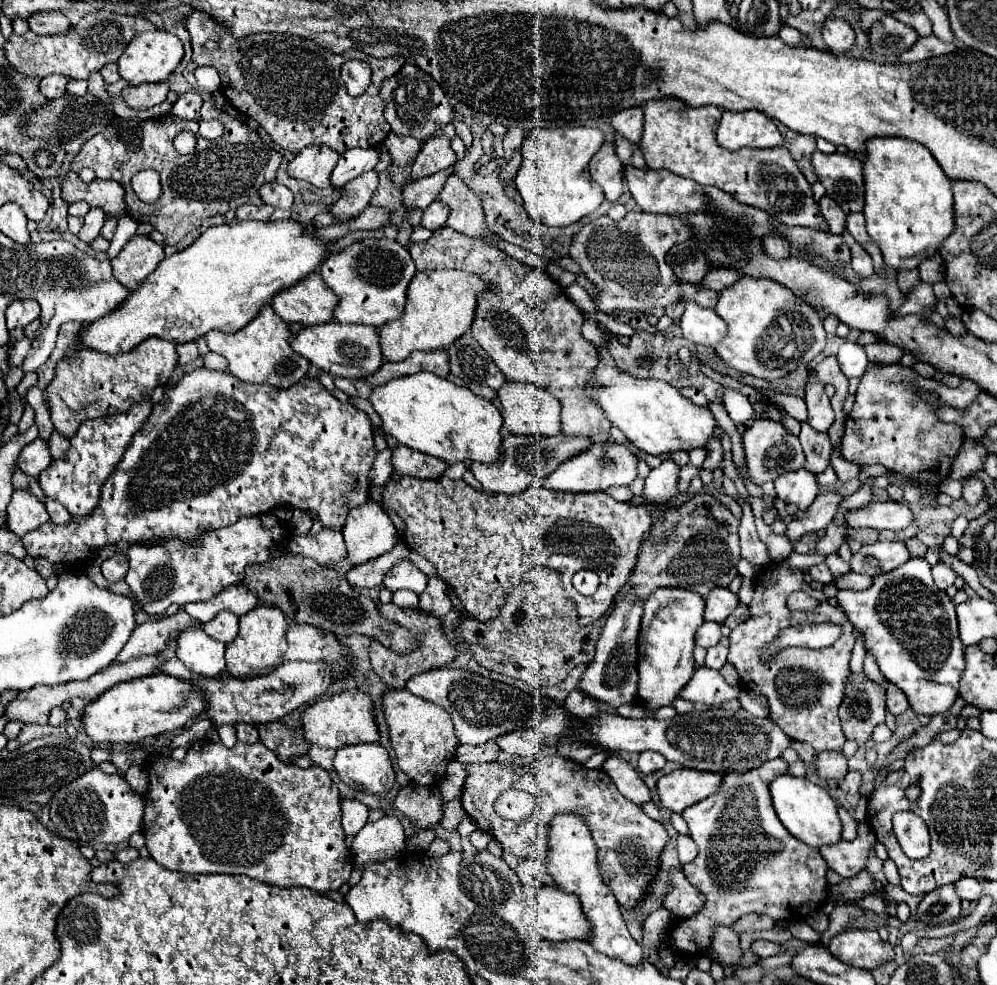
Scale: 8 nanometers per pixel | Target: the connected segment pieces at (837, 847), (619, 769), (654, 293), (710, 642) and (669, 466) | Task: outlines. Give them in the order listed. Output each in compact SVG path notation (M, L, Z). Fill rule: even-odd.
M863 825L861 833L857 835L855 841L839 841L835 845L825 845L821 847L821 855L827 861L827 865L837 871L841 877L855 877L857 873L865 871L867 861L869 861L869 853L875 847L875 833Z
M613 755L605 761L603 765L605 773L609 773L609 777L613 779L613 783L617 785L617 789L633 803L643 805L651 801L651 793L647 789L647 785L643 783L643 779L639 777L639 773L635 769L631 769L629 763L625 763L621 757Z
M631 211L621 221L601 215L593 223L581 227L581 231L575 235L571 257L597 287L599 297L595 299L595 305L603 313L611 315L613 309L647 311L651 307L667 307L679 301L713 309L717 305L717 291L677 281L665 261L667 249L687 241L685 233L691 233L691 227L669 215Z
M703 623L695 633L695 643L705 649L717 645L719 639L721 639L721 625L717 623Z
M665 459L657 469L651 469L649 477L645 479L645 491L643 495L649 501L655 501L649 505L653 521L663 519L663 513L667 511L667 505L663 501L675 497L679 481L679 465L675 465L671 459Z

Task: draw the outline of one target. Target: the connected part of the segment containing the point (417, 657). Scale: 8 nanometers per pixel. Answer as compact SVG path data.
M393 603L379 605L377 609L379 609L381 617L385 617L385 619L391 621L391 623L413 623L413 635L415 635L417 641L419 641L419 645L417 645L415 649L411 649L409 653L403 653L403 655L391 651L389 647L381 645L379 641L371 641L371 651L369 651L371 665L373 665L375 673L377 673L377 677L379 677L385 685L389 685L389 687L393 687L393 689L401 689L401 687L405 687L405 683L407 683L407 679L409 679L411 675L417 675L417 673L421 673L421 671L429 671L429 669L433 669L433 667L449 665L449 663L457 657L457 645L447 637L445 629L443 629L441 617L435 617L433 613L423 611L423 609L401 609L401 607L397 607L397 605L393 605Z

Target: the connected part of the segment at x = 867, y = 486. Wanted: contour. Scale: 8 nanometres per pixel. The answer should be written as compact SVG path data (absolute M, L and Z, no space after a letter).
M869 477L857 493L853 493L851 497L847 497L847 499L843 501L843 505L839 507L839 511L837 511L837 515L835 515L835 523L837 523L837 525L845 525L845 523L843 523L845 511L847 511L847 509L861 509L861 507L865 507L865 505L873 499L873 489L875 489L875 481L873 481L873 477Z

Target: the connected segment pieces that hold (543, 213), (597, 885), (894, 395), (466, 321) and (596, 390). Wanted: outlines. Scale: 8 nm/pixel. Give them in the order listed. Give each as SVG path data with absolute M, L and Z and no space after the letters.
M591 127L533 129L523 141L523 163L513 179L525 211L541 225L567 227L591 215L601 203L601 187L589 177L589 161L601 149L603 133Z
M559 813L547 827L547 855L545 855L545 867L547 873L555 879L557 887L565 893L573 893L579 897L583 911L587 919L593 925L591 945L627 965L637 965L643 961L643 947L635 943L635 939L629 935L619 903L613 895L613 891L603 883L599 865L597 865L597 845L591 837L591 829L585 825L585 819L581 815L573 813Z
M899 363L869 365L857 387L853 411L845 421L841 453L855 465L881 463L909 479L939 485L949 475L953 457L963 445L963 429L957 423L943 423L933 405L929 405L929 401L921 401L921 397L917 397L917 393L913 393L905 381L909 381L909 385L913 383L921 385L921 389L929 389L929 393L937 393L937 401L941 401L941 405L955 409L967 409L981 393L981 389L967 379L953 389L933 379L923 379L913 369L901 367Z
M417 271L407 287L405 311L397 321L377 329L385 361L403 361L413 351L437 351L449 347L457 337L471 329L477 307L477 293L485 291L485 283L473 273L463 271Z
M597 367L595 381L589 385L587 393L599 403L605 417L619 427L625 437L649 455L669 455L675 451L691 451L697 447L707 447L709 439L715 435L715 417L707 407L695 405L685 399L679 389L657 379L631 377L617 367Z

